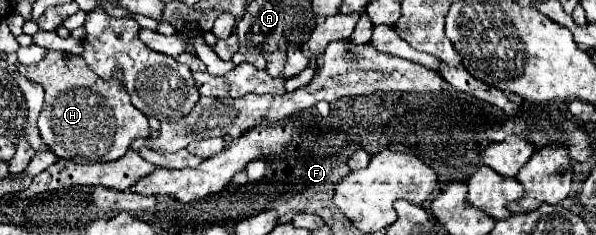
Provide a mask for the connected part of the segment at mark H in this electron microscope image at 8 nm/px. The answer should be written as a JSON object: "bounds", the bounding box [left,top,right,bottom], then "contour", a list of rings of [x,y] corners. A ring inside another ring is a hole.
{"bounds":[19,51,151,163],"contour":[[[49,51],[43,61],[21,65],[19,73],[45,89],[45,105],[37,125],[43,141],[61,159],[83,163],[115,161],[127,153],[133,139],[149,137],[151,133],[147,117],[131,105],[121,77],[103,81],[87,67],[81,55]]]}

